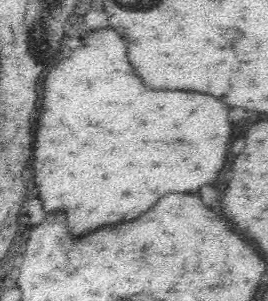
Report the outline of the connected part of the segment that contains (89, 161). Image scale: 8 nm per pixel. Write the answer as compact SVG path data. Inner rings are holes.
M113 28L91 32L69 58L49 70L43 82L41 104L41 116L37 120L37 134L33 142L35 184L45 210L65 208L69 232L77 236L107 224L133 220L147 212L167 192L195 194L201 186L199 180L203 184L213 184L223 170L233 132L227 116L229 108L221 100L201 92L161 92L147 88L127 60L127 44ZM77 204L85 208L97 206L97 210L75 210Z

